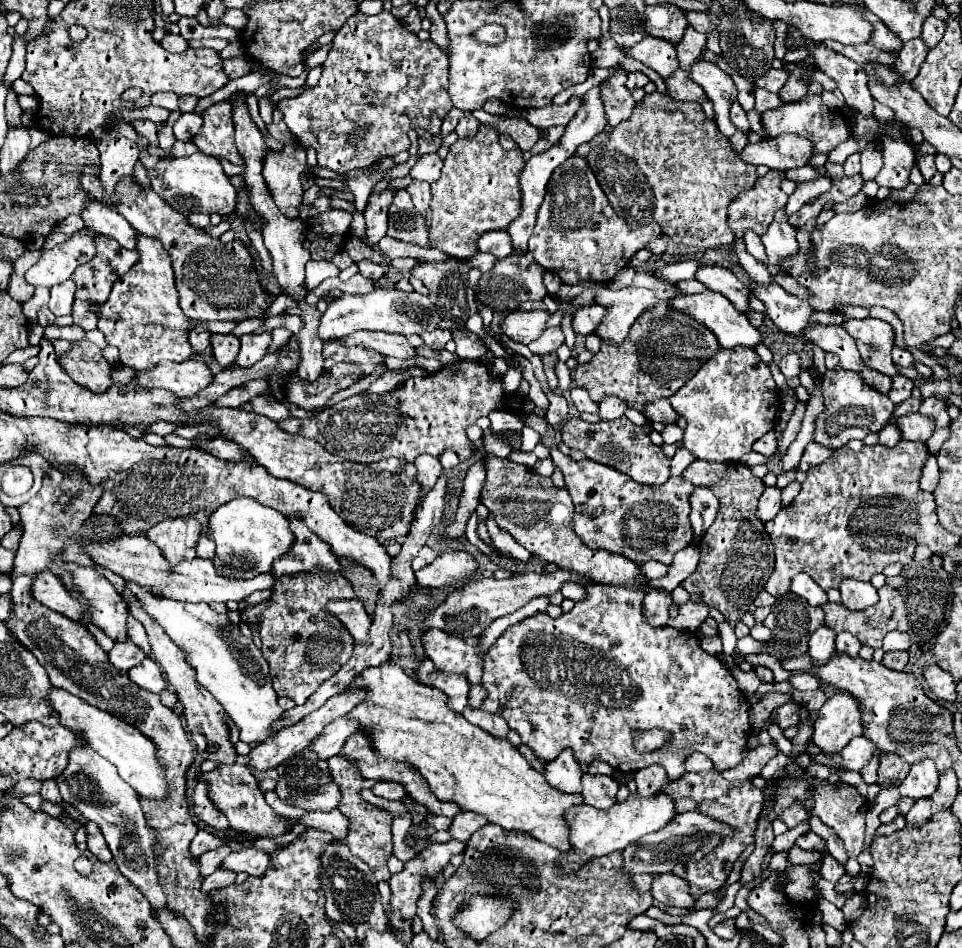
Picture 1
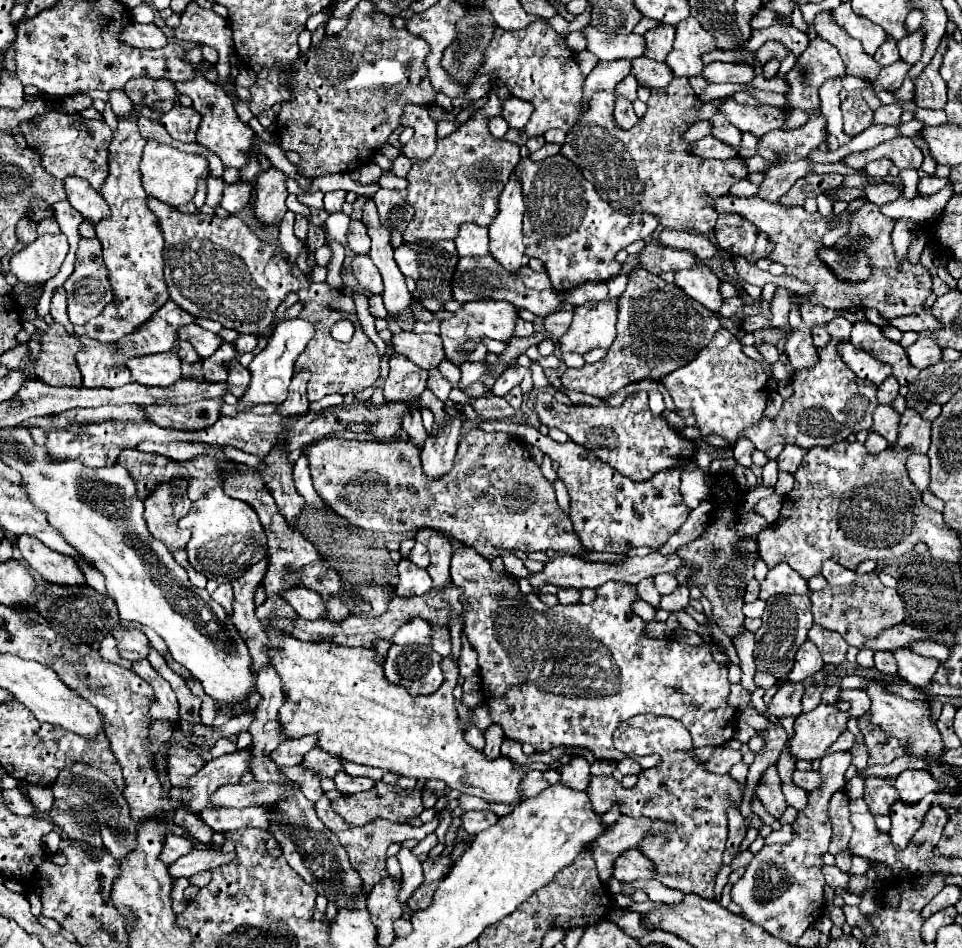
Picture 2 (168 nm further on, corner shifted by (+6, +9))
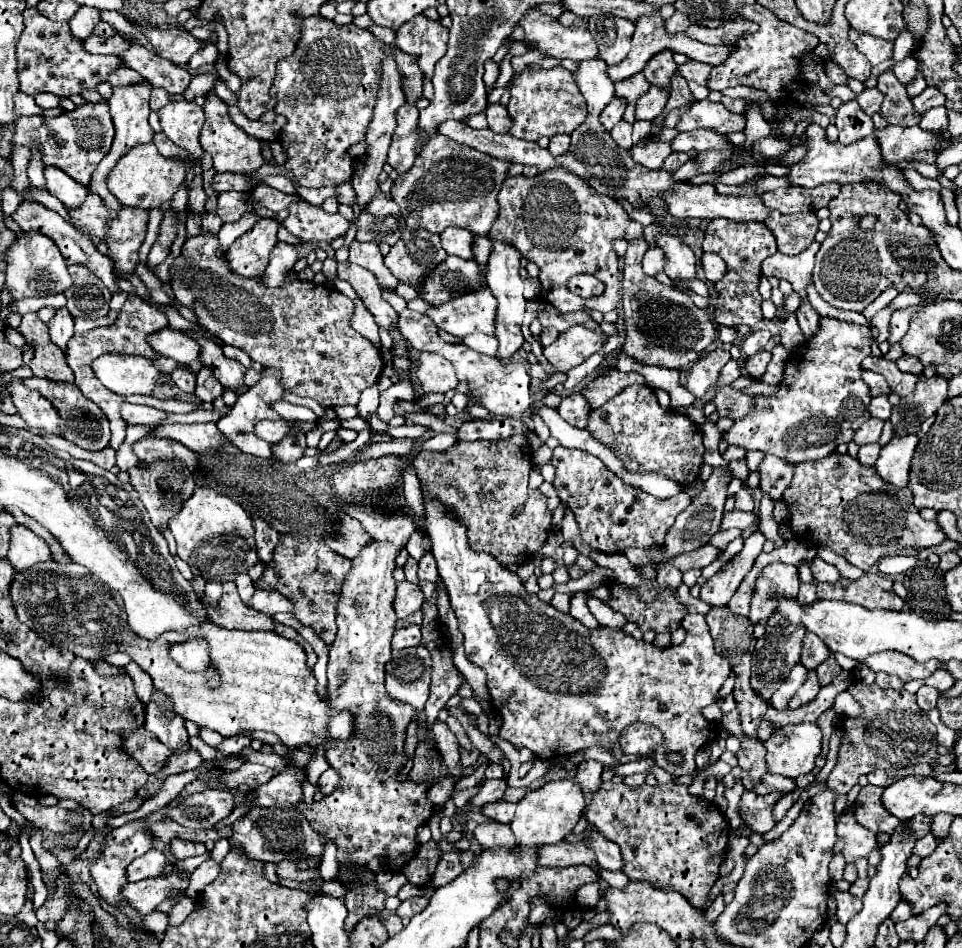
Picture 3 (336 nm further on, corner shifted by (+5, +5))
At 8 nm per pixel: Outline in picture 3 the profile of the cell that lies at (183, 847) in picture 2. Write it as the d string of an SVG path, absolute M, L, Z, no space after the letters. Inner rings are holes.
M153 848L153 850L149 850L149 854L143 854L141 858L133 860L133 864L127 868L129 882L159 876L167 864L169 864L169 858L161 850Z

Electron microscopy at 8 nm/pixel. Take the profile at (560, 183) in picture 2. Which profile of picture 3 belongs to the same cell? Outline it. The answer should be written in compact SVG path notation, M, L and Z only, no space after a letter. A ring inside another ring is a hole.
M565 168L547 170L545 174L537 174L533 178L523 174L509 176L505 178L497 200L499 218L489 236L513 244L523 258L539 266L543 300L551 302L559 312L577 312L583 306L589 306L605 314L617 308L621 298L621 282L613 242L623 238L631 224L629 214L621 210L619 202L597 194L585 180ZM577 274L595 276L605 284L605 292L591 298L573 294L567 288L567 282Z

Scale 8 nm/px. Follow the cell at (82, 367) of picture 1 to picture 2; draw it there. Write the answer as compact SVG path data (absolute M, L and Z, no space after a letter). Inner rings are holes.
M50 324L46 332L40 332L38 336L40 342L40 352L38 358L34 362L34 370L36 376L50 386L82 386L82 378L80 378L80 370L76 366L76 350L80 350L80 342L76 342L76 338L72 338L60 324Z

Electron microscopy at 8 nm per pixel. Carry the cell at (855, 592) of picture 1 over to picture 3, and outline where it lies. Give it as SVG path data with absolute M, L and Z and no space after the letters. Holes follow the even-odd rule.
M815 558L815 560L813 560L811 572L813 572L813 578L815 578L817 582L837 582L837 580L841 578L839 570L837 570L833 564L823 562L821 558Z

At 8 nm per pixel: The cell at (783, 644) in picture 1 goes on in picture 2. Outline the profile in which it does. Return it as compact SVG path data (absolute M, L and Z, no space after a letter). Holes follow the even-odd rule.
M782 594L782 596L776 596L776 598L768 598L766 610L764 610L764 616L762 616L762 626L754 634L756 636L754 664L756 664L758 672L768 672L776 680L784 680L790 674L794 656L796 656L798 648L806 642L806 634L814 624L810 608L812 608L810 594L804 594L804 596Z

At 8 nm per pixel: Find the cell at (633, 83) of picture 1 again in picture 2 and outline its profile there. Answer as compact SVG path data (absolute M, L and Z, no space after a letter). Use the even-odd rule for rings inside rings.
M632 74L628 78L624 78L624 82L620 82L620 86L616 86L616 94L624 96L628 102L636 100L636 90L638 90L638 82Z

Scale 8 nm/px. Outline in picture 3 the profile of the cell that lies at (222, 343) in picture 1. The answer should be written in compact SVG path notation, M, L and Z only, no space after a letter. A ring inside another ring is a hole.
M163 328L157 334L151 334L149 344L153 350L157 350L161 356L169 356L181 364L187 362L201 362L201 346L197 346L195 338L189 338L189 334L179 332L175 328Z

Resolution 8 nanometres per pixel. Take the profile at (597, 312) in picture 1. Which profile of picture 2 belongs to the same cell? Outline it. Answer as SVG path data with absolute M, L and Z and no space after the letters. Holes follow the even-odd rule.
M560 310L560 312L550 314L548 318L544 318L544 330L548 332L550 338L558 340L560 336L566 334L570 322L572 322L572 312L568 312L568 310Z

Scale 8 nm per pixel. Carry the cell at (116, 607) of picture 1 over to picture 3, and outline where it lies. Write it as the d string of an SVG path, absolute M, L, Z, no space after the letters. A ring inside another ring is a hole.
M15 524L11 528L11 548L9 548L7 558L15 566L17 572L29 570L37 562L53 560L47 542L21 524Z

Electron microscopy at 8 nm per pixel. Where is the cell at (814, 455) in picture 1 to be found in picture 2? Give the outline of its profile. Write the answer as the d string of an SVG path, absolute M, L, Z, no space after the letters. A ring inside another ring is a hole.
M784 446L784 450L782 450L780 456L776 458L778 470L780 470L780 472L790 472L790 474L794 474L796 468L800 466L804 454L806 454L806 452L800 450L800 448L796 448L796 446Z

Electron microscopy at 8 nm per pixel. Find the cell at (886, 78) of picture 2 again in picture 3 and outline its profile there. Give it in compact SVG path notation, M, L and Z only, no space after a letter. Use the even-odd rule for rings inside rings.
M867 88L867 90L863 90L863 92L857 96L857 102L859 102L859 106L861 106L869 116L873 116L875 112L879 112L881 102L883 102L881 90L877 90L877 88Z

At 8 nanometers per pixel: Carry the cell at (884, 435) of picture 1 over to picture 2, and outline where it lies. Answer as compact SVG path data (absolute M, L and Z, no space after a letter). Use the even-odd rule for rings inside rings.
M868 434L868 440L864 442L864 446L868 448L868 452L870 454L878 454L878 452L882 452L882 450L886 450L890 444L884 440L884 438L880 438L878 434Z

